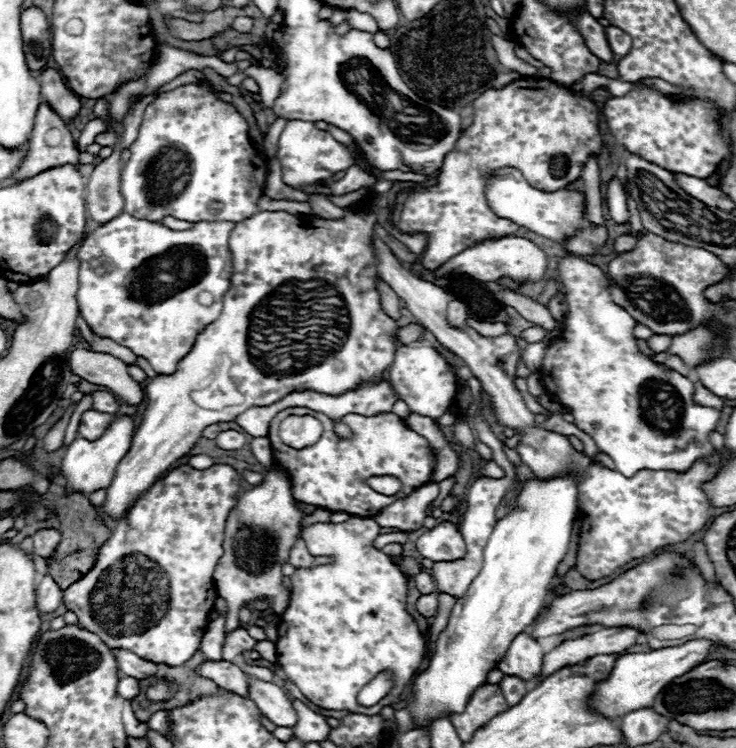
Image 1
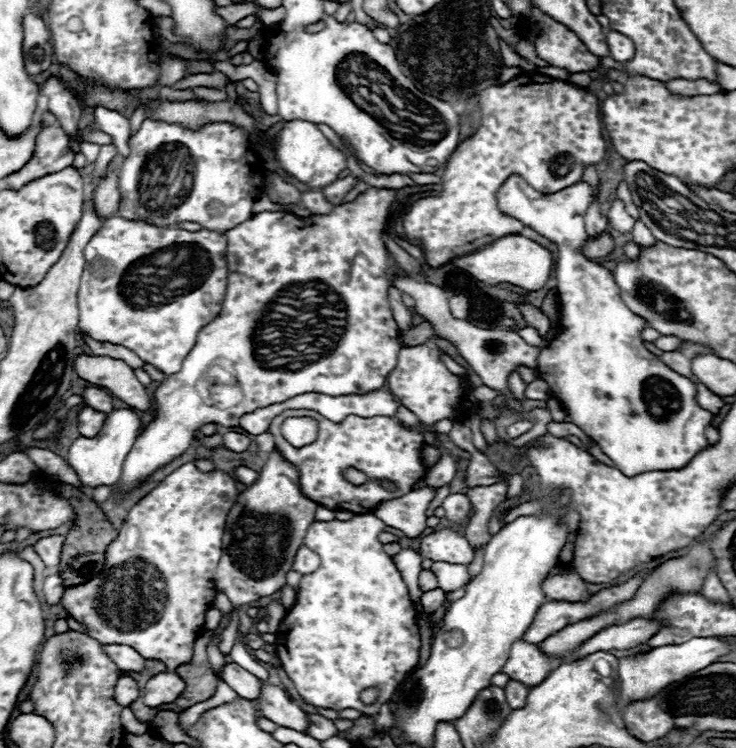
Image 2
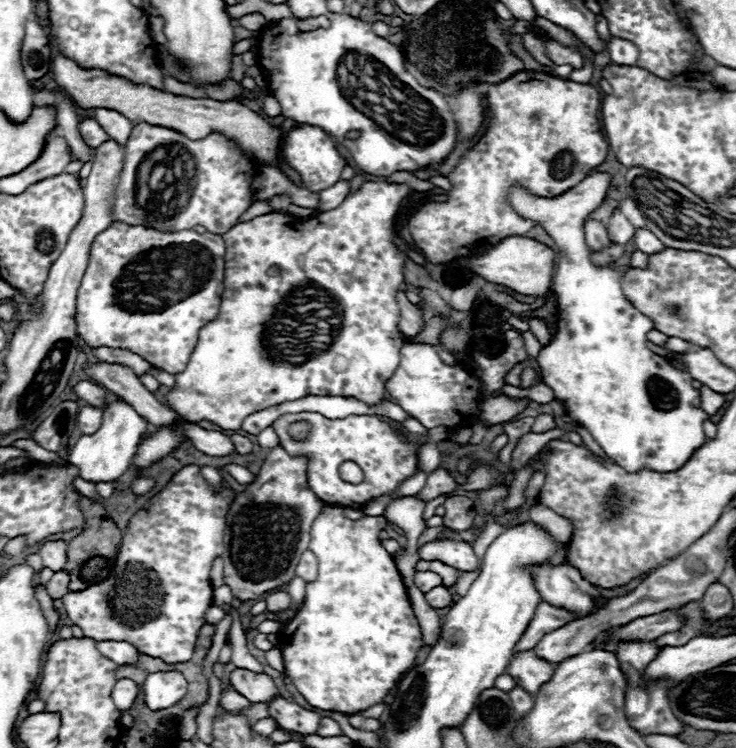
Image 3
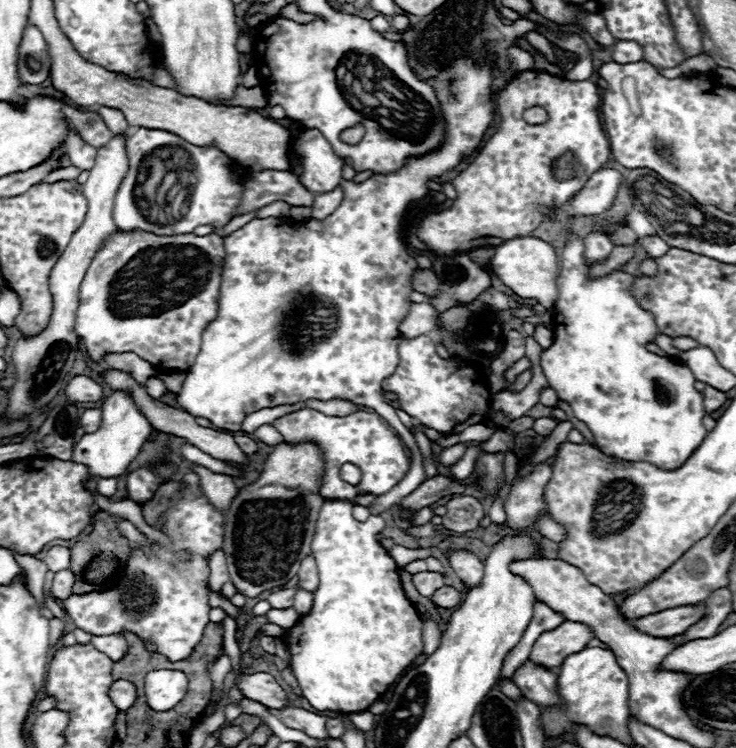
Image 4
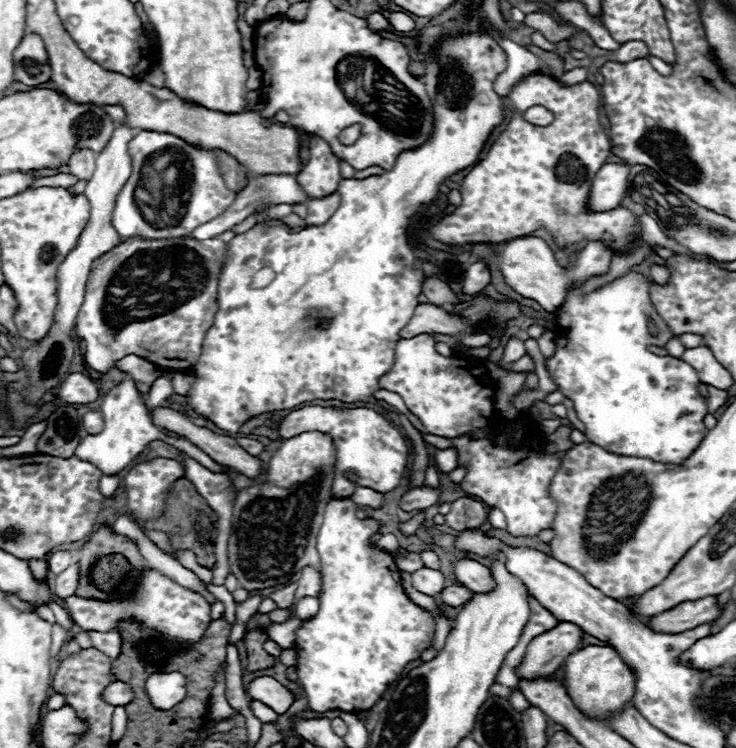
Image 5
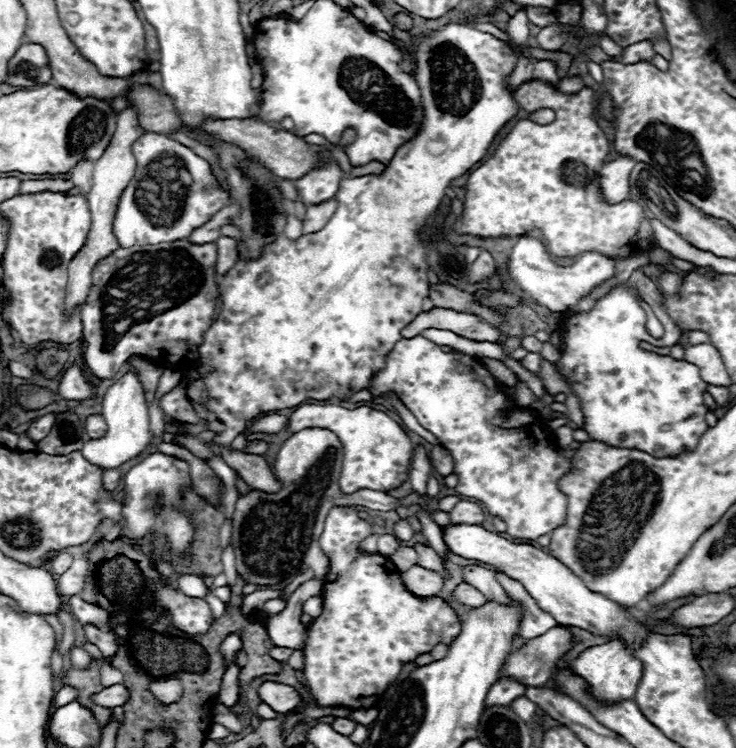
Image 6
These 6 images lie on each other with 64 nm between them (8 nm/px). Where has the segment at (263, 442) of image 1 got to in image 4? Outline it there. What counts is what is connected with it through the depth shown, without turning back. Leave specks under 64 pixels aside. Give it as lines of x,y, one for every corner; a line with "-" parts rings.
264,424
262,428
258,428
258,432
254,432
254,436
256,436
258,440
266,442
268,446
274,446
274,444
284,442
284,438
282,438
282,436
276,432
276,428
270,426
270,424

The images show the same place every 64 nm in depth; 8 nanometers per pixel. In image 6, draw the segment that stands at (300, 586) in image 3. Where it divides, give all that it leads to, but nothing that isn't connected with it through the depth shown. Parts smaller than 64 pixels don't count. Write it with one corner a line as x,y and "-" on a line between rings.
310,598
310,600
306,600
306,604
302,606
302,612
308,614
308,616
312,616
312,618
318,618
318,616
322,614
322,610
324,610
322,598

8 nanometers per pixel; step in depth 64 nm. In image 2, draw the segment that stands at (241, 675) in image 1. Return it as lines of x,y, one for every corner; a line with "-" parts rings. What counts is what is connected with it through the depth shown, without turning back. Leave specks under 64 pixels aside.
226,664
222,670
222,680
240,696
246,700
256,700
262,692
262,686
266,682
258,680
254,674
250,674
248,670
240,668
238,664

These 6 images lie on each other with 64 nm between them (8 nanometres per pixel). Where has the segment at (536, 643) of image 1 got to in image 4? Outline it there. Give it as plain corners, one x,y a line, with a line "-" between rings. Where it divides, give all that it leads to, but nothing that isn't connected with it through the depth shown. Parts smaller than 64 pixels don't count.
530,660
524,662
522,668
518,668
518,672
514,674
514,684
528,700
538,704
540,708
558,706
562,702
556,692
556,672
534,666
530,664

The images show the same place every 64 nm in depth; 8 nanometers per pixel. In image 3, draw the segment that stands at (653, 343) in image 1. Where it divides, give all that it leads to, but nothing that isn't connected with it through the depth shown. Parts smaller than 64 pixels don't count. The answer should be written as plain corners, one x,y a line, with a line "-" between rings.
670,336
668,338
668,342
666,342
666,350
670,350
670,352
686,352
688,348
690,348
692,344
688,342
688,340
682,340
682,338
674,338
674,336

